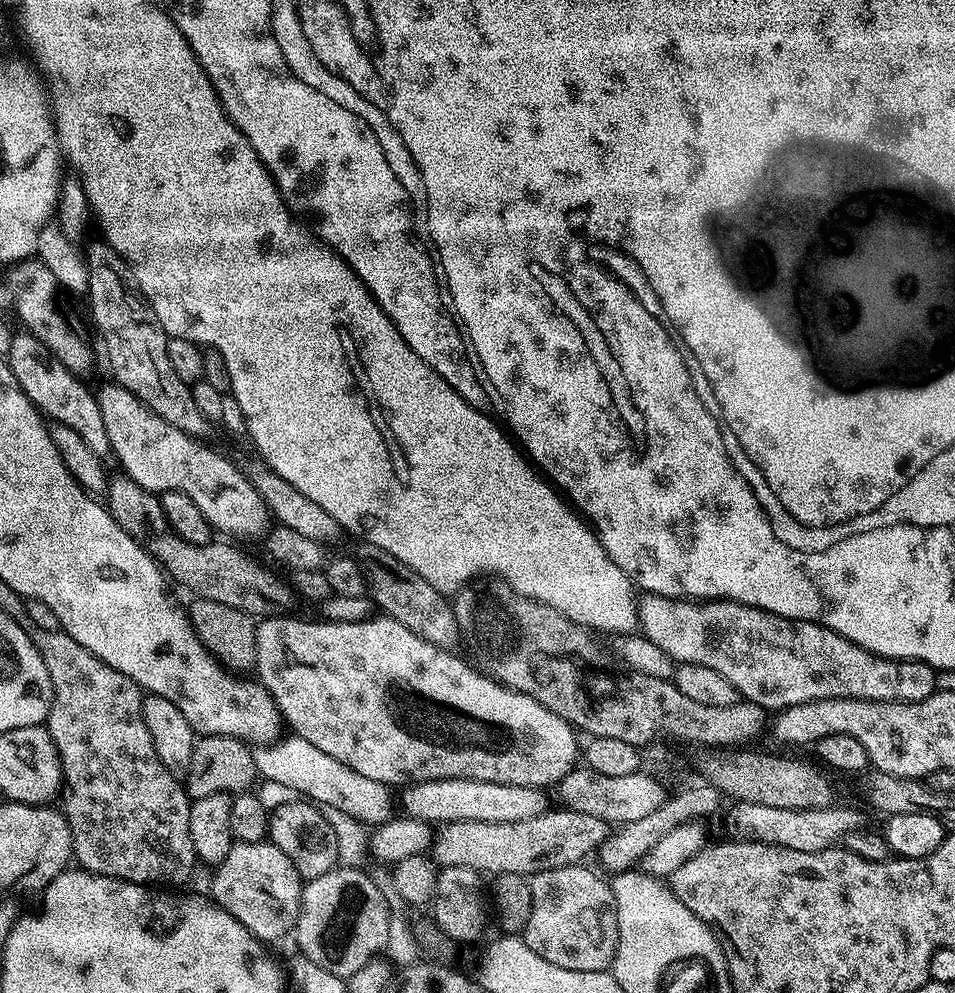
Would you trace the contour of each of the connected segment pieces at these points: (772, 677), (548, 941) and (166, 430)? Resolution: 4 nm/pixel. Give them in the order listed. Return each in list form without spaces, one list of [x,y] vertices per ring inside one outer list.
[[[644,594],[638,600],[638,614],[644,637],[654,642],[654,646],[666,650],[666,654],[670,654],[677,665],[697,664],[718,670],[718,674],[722,674],[730,686],[740,691],[743,699],[765,710],[779,710],[826,698],[858,698],[909,704],[930,698],[937,692],[937,669],[931,668],[926,662],[888,660],[884,656],[875,656],[873,652],[867,652],[862,646],[842,638],[842,634],[821,624],[811,624],[809,620],[793,623],[778,614],[770,614],[761,608],[733,600],[699,601]]]
[[[583,863],[562,866],[558,870],[540,872],[530,880],[533,908],[530,910],[529,921],[523,928],[522,939],[526,942],[526,946],[530,946],[530,950],[534,950],[534,954],[538,954],[538,958],[554,962],[554,966],[561,973],[566,970],[602,972],[611,969],[612,960],[616,957],[618,910],[614,902],[612,885],[599,871],[591,872],[584,867],[588,866]]]
[[[107,382],[101,388],[95,389],[98,410],[102,410],[102,423],[106,426],[106,438],[110,438],[111,455],[121,464],[128,479],[148,492],[181,492],[202,510],[202,514],[217,533],[225,532],[225,537],[257,536],[263,537],[270,527],[268,508],[262,502],[258,490],[250,486],[250,482],[236,469],[236,464],[227,455],[215,452],[204,440],[178,430],[178,426],[170,426],[166,418],[154,414],[150,406],[146,406],[130,390],[121,384]]]

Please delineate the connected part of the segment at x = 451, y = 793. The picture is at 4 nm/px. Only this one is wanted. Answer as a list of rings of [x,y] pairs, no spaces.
[[[442,778],[441,780],[419,780],[416,784],[407,785],[403,789],[404,792],[398,796],[398,804],[402,807],[403,815],[409,816],[414,820],[421,820],[433,826],[443,826],[450,822],[523,822],[526,818],[538,818],[538,814],[549,811],[548,792],[543,788],[531,788],[530,786],[514,786],[513,784],[503,784],[502,782],[482,782],[474,778]]]

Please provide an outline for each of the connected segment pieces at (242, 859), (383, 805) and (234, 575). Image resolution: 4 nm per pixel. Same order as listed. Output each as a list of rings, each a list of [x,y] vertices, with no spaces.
[[[270,842],[233,843],[230,854],[223,862],[215,865],[214,892],[211,899],[224,908],[250,934],[261,942],[280,940],[291,933],[300,913],[300,893],[302,881],[298,870]]]
[[[295,734],[286,736],[271,743],[261,743],[253,751],[256,771],[263,779],[265,776],[270,783],[277,784],[280,788],[289,788],[292,791],[289,793],[297,797],[325,809],[333,808],[352,820],[361,820],[367,826],[384,824],[393,819],[394,796],[388,793],[391,792],[389,785],[374,782],[374,778],[366,778],[363,774],[358,774],[358,770],[350,770],[350,766],[338,762],[338,758],[330,758],[330,754],[325,754],[318,750],[318,746],[306,742],[306,738]]]
[[[167,534],[156,536],[150,543],[153,557],[159,560],[167,575],[173,581],[185,584],[197,597],[214,602],[222,602],[222,606],[234,606],[253,618],[267,618],[273,614],[284,614],[294,601],[294,592],[287,583],[266,572],[256,561],[235,548],[235,543],[188,544],[180,536]]]

